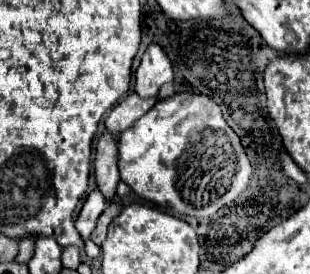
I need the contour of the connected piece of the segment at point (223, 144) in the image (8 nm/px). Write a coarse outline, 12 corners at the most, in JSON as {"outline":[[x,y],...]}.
{"outline":[[204,94],[156,102],[118,172],[172,214],[210,218],[252,166]]}

